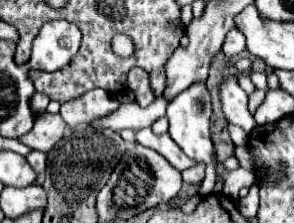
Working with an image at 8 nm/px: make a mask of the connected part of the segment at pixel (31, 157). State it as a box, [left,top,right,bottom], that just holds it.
[26,151,48,173]

